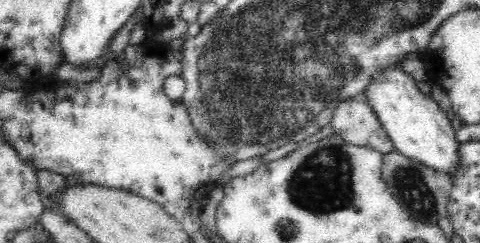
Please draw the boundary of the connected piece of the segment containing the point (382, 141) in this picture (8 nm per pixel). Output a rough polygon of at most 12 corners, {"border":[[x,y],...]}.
{"border":[[362,92],[336,106],[334,135],[395,149]]}

